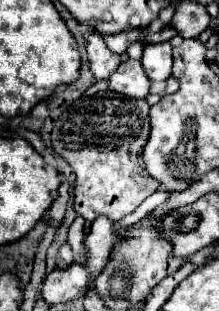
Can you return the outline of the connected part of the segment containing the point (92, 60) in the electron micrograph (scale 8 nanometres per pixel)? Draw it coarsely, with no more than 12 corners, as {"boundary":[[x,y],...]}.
{"boundary":[[97,31],[87,35],[89,71],[107,81],[121,63]]}

